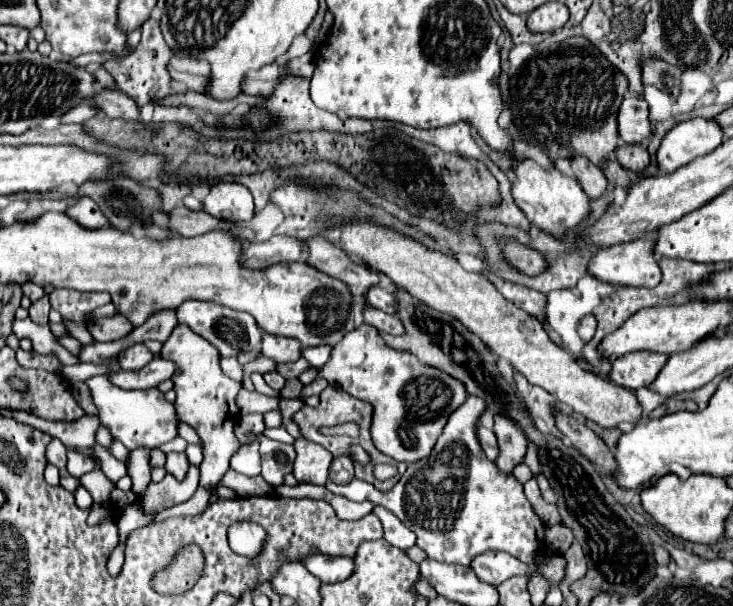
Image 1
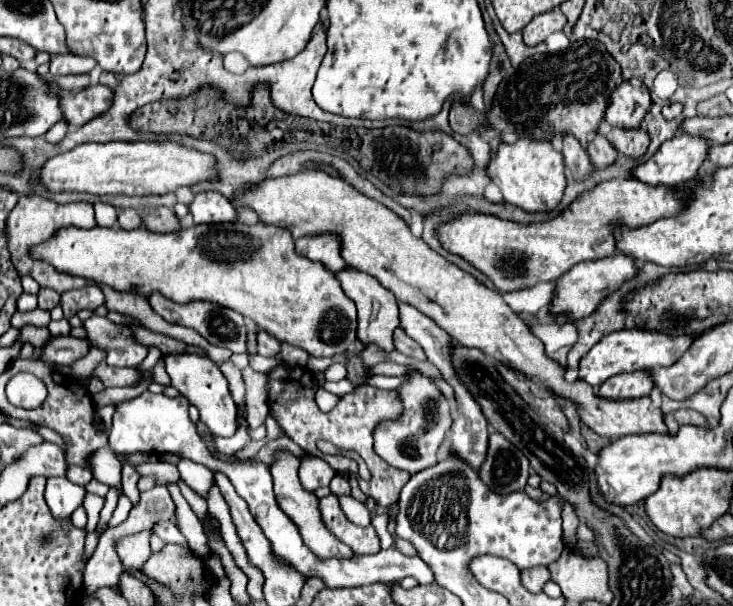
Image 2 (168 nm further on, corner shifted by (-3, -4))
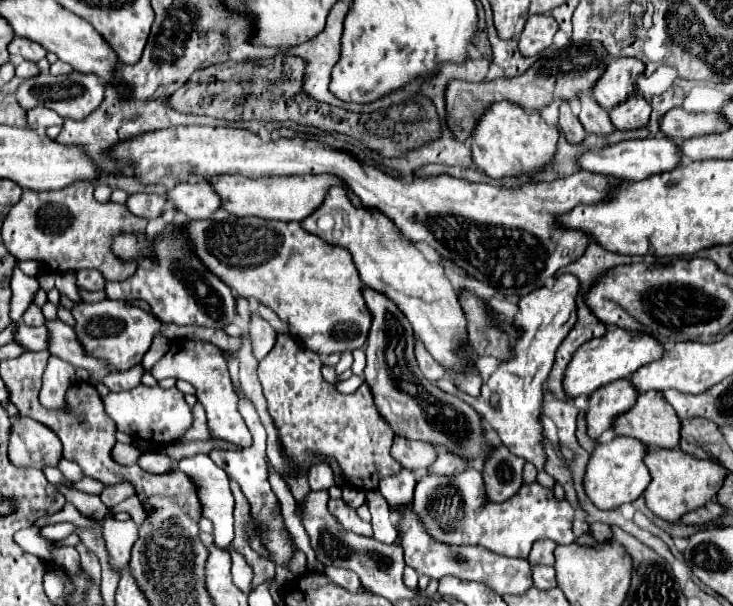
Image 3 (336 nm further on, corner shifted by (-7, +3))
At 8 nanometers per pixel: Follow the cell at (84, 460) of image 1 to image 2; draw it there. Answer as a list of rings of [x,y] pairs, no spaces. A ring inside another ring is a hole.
[[[70,466],[66,472],[66,478],[74,484],[86,486],[92,480],[92,472],[88,472],[88,468],[78,468],[78,466]]]

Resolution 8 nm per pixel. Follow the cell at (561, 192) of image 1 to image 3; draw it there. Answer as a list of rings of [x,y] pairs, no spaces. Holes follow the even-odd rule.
[[[510,101],[494,103],[484,117],[478,121],[472,137],[472,155],[480,171],[492,179],[502,177],[534,177],[542,171],[556,155],[558,129],[546,125],[546,121],[536,111],[526,111]]]

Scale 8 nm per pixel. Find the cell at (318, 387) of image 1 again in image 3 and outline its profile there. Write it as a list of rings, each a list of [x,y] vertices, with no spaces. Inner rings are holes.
[[[564,273],[560,277],[556,277],[554,285],[552,287],[540,287],[528,295],[524,295],[518,303],[520,311],[516,313],[514,317],[514,323],[522,329],[522,337],[512,345],[514,349],[514,355],[510,361],[504,361],[500,363],[498,371],[482,385],[482,393],[478,399],[474,397],[468,397],[466,393],[458,390],[452,381],[452,377],[445,374],[445,378],[442,378],[437,381],[437,386],[442,389],[444,392],[462,397],[466,403],[472,406],[480,415],[482,419],[496,429],[500,441],[518,457],[524,457],[526,461],[530,461],[534,467],[542,469],[544,467],[544,449],[542,449],[542,429],[540,429],[540,403],[542,403],[542,385],[544,381],[548,379],[548,373],[552,369],[552,363],[554,363],[554,353],[560,345],[560,341],[566,337],[566,333],[572,329],[572,325],[576,323],[576,295],[580,291],[580,281],[576,275],[572,273]]]

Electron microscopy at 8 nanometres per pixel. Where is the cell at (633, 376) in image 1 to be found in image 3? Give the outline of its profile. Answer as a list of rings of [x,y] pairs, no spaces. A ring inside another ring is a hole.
[[[620,379],[612,381],[612,385],[604,385],[604,389],[596,389],[590,397],[590,409],[586,413],[588,433],[598,439],[602,431],[612,427],[612,419],[624,411],[628,411],[638,399],[636,389],[632,389],[632,381]]]

